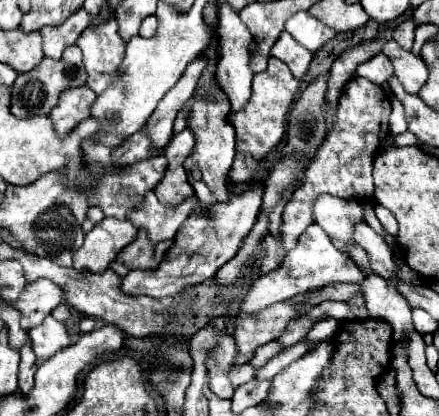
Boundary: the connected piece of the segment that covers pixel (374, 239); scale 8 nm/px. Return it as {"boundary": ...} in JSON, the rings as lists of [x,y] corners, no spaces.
{"boundary":[[[358,223],[354,227],[354,241],[368,253],[370,267],[384,279],[392,279],[396,275],[396,265],[392,261],[392,249],[388,243],[366,223]]]}

